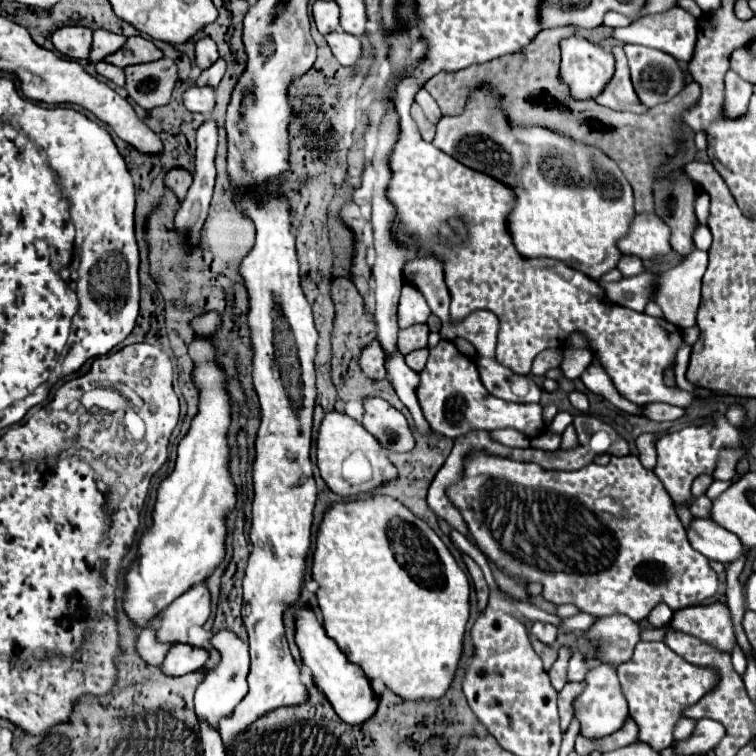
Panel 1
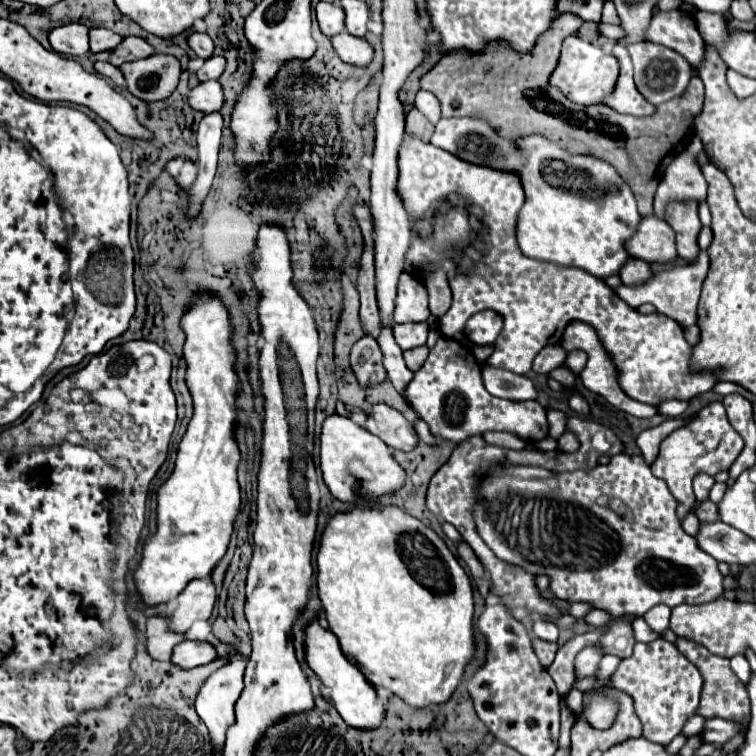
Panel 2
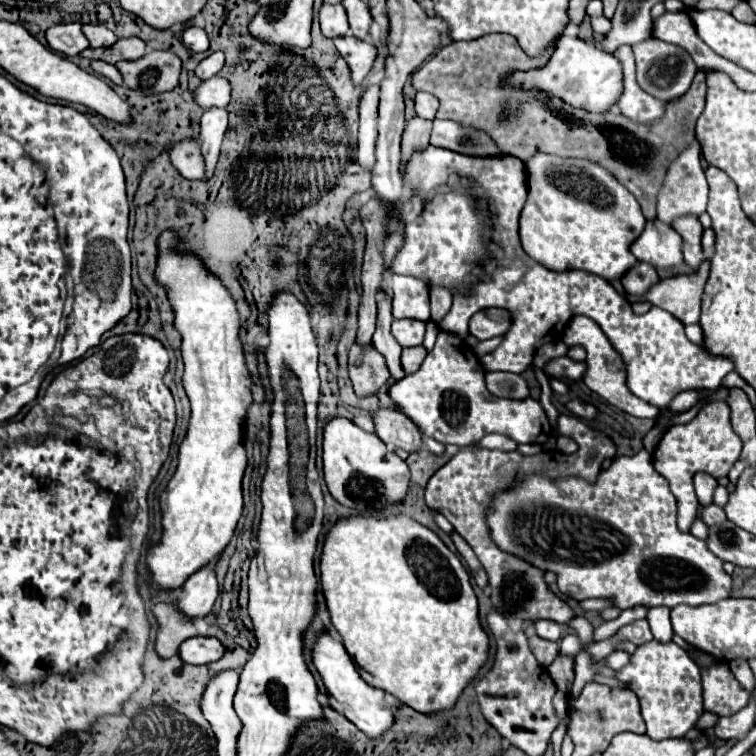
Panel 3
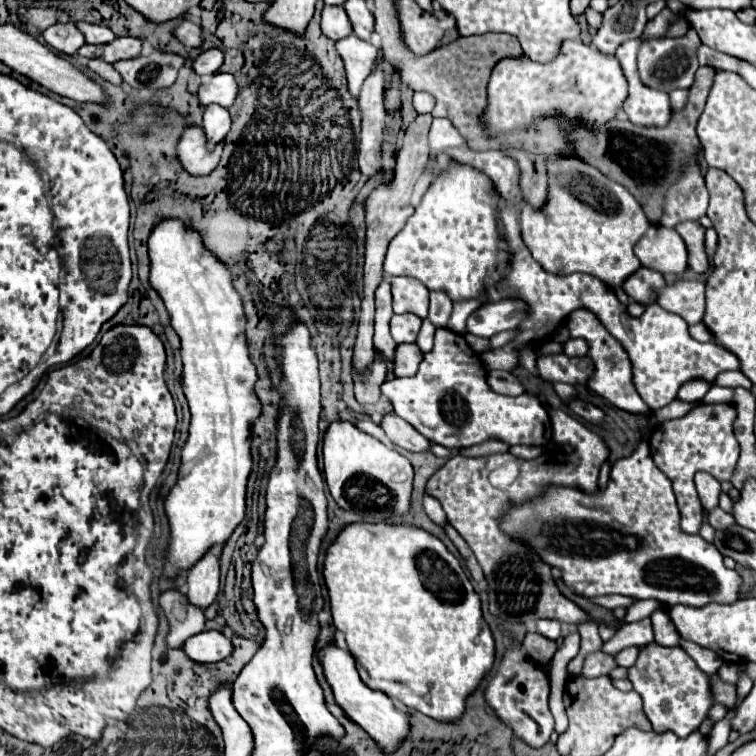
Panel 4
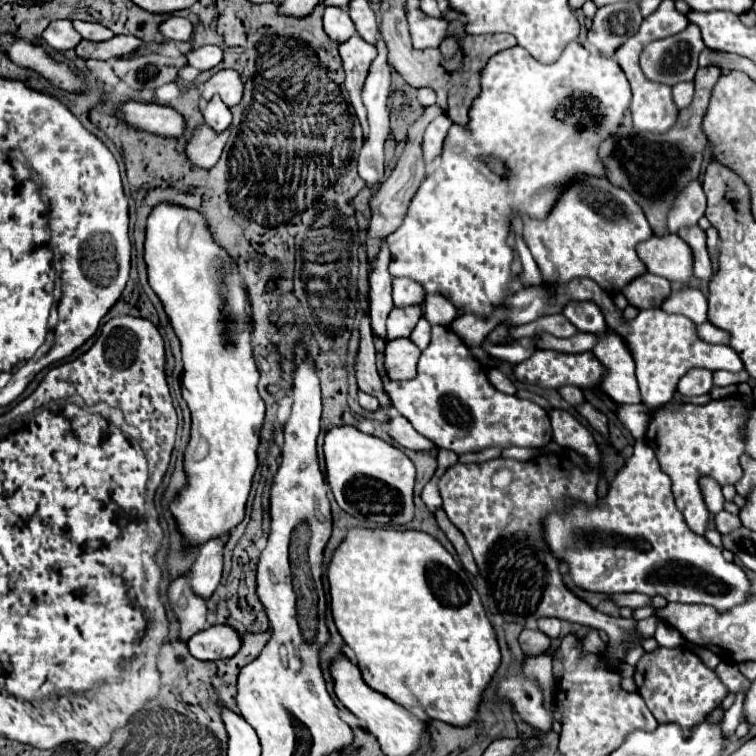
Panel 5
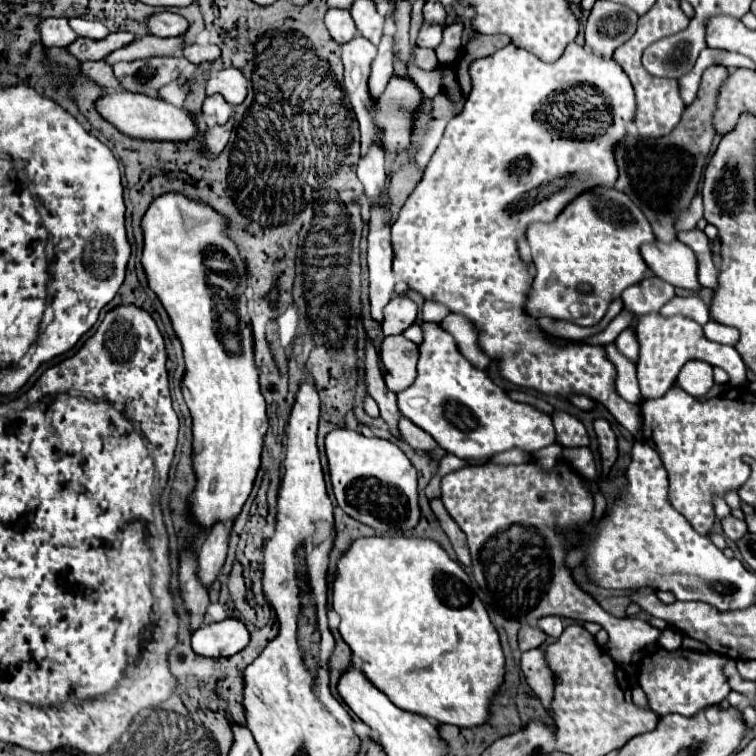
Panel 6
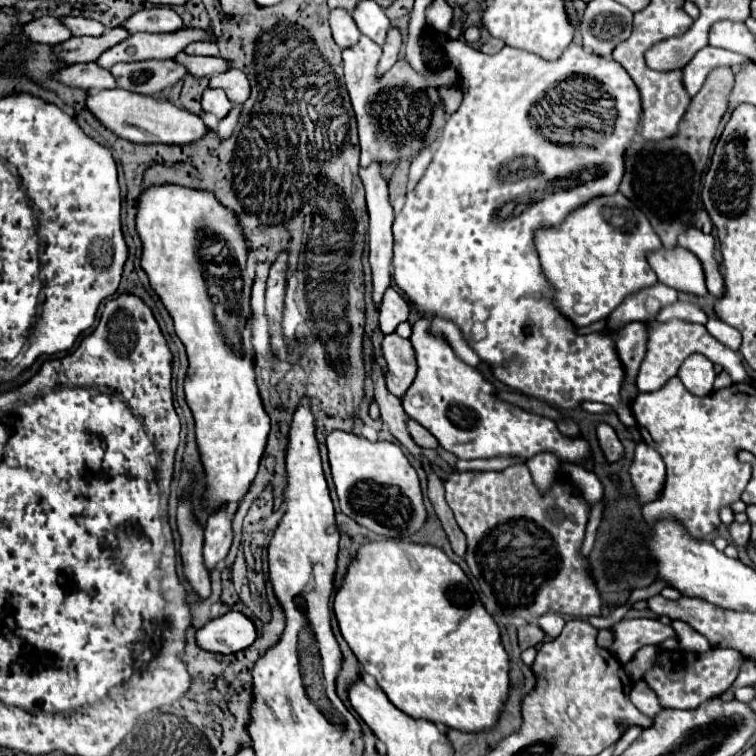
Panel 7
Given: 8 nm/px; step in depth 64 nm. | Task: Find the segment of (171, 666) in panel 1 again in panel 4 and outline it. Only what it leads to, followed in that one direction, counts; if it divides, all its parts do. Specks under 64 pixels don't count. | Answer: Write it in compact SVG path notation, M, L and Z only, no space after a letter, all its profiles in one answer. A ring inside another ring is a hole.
M204 630L204 632L188 638L182 648L188 654L188 658L192 658L194 662L200 662L200 664L220 662L234 652L232 640L228 640L218 630Z

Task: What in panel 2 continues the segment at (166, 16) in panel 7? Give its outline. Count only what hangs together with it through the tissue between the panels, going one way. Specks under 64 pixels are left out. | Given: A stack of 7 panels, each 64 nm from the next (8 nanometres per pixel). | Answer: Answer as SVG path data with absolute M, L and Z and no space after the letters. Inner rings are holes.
M192 32L188 36L188 46L200 58L210 58L212 56L212 50L214 50L214 42L210 40L210 36L206 32Z

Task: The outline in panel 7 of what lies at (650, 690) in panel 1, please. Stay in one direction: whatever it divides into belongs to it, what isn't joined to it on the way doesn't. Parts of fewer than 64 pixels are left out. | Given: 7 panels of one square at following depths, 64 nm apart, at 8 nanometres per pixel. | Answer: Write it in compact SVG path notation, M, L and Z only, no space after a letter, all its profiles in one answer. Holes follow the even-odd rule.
M712 648L704 654L694 654L686 650L676 650L676 652L660 652L660 658L656 666L646 672L644 680L648 686L658 694L660 704L664 708L696 708L698 704L706 702L712 696L720 696L738 676L740 668L744 662L750 658L744 658L744 654L736 652L734 648Z

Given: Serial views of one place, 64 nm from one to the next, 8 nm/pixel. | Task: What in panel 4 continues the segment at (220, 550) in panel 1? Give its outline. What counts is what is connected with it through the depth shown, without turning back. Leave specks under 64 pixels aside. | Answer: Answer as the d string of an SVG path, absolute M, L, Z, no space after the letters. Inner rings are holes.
M158 218L150 238L148 238L148 258L150 258L150 286L160 294L170 314L172 328L180 336L182 342L182 388L188 400L192 420L190 420L190 436L182 448L182 466L180 478L176 486L170 490L164 508L170 520L172 540L164 560L164 572L168 576L176 576L180 570L192 568L208 548L214 544L224 544L234 528L244 520L246 514L246 484L252 472L252 426L256 418L262 414L262 404L254 392L254 384L258 380L256 366L248 354L246 342L246 316L242 308L240 294L232 288L230 268L220 262L212 252L204 246L200 234L182 224L176 218Z

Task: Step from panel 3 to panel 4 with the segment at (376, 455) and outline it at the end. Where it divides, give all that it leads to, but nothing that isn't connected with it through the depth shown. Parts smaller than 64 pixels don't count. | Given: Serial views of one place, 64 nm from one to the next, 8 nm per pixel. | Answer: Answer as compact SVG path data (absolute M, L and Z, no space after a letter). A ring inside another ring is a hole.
M332 422L324 434L324 474L328 482L328 490L336 504L348 512L358 514L364 522L386 522L386 524L400 524L402 518L408 514L410 508L410 494L412 494L412 478L414 470L406 456L396 452L394 448L382 444L380 440L364 434L350 422Z

